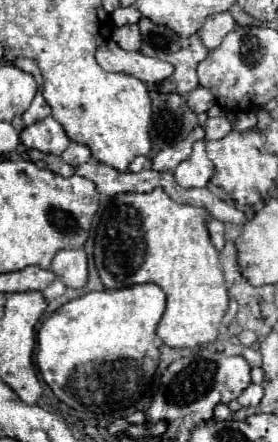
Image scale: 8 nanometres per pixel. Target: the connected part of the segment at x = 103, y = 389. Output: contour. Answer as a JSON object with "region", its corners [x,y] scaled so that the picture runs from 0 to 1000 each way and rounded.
{"region":[[[489,643],[489,647],[460,647],[460,652],[432,652],[432,656],[367,656],[367,661],[317,661],[273,679],[237,683],[230,692],[216,692],[137,747],[137,801],[129,801],[129,824],[137,837],[151,846],[151,855],[165,860],[165,869],[187,878],[187,887],[201,891],[209,905],[223,905],[230,914],[245,914],[266,928],[288,932],[338,932],[338,937],[381,937],[381,941],[424,941],[439,928],[482,919],[540,878],[547,855],[561,846],[568,819],[576,819],[576,792],[554,783],[554,765],[561,765],[561,738],[590,710],[597,697],[597,665],[576,647],[561,643]]]}

